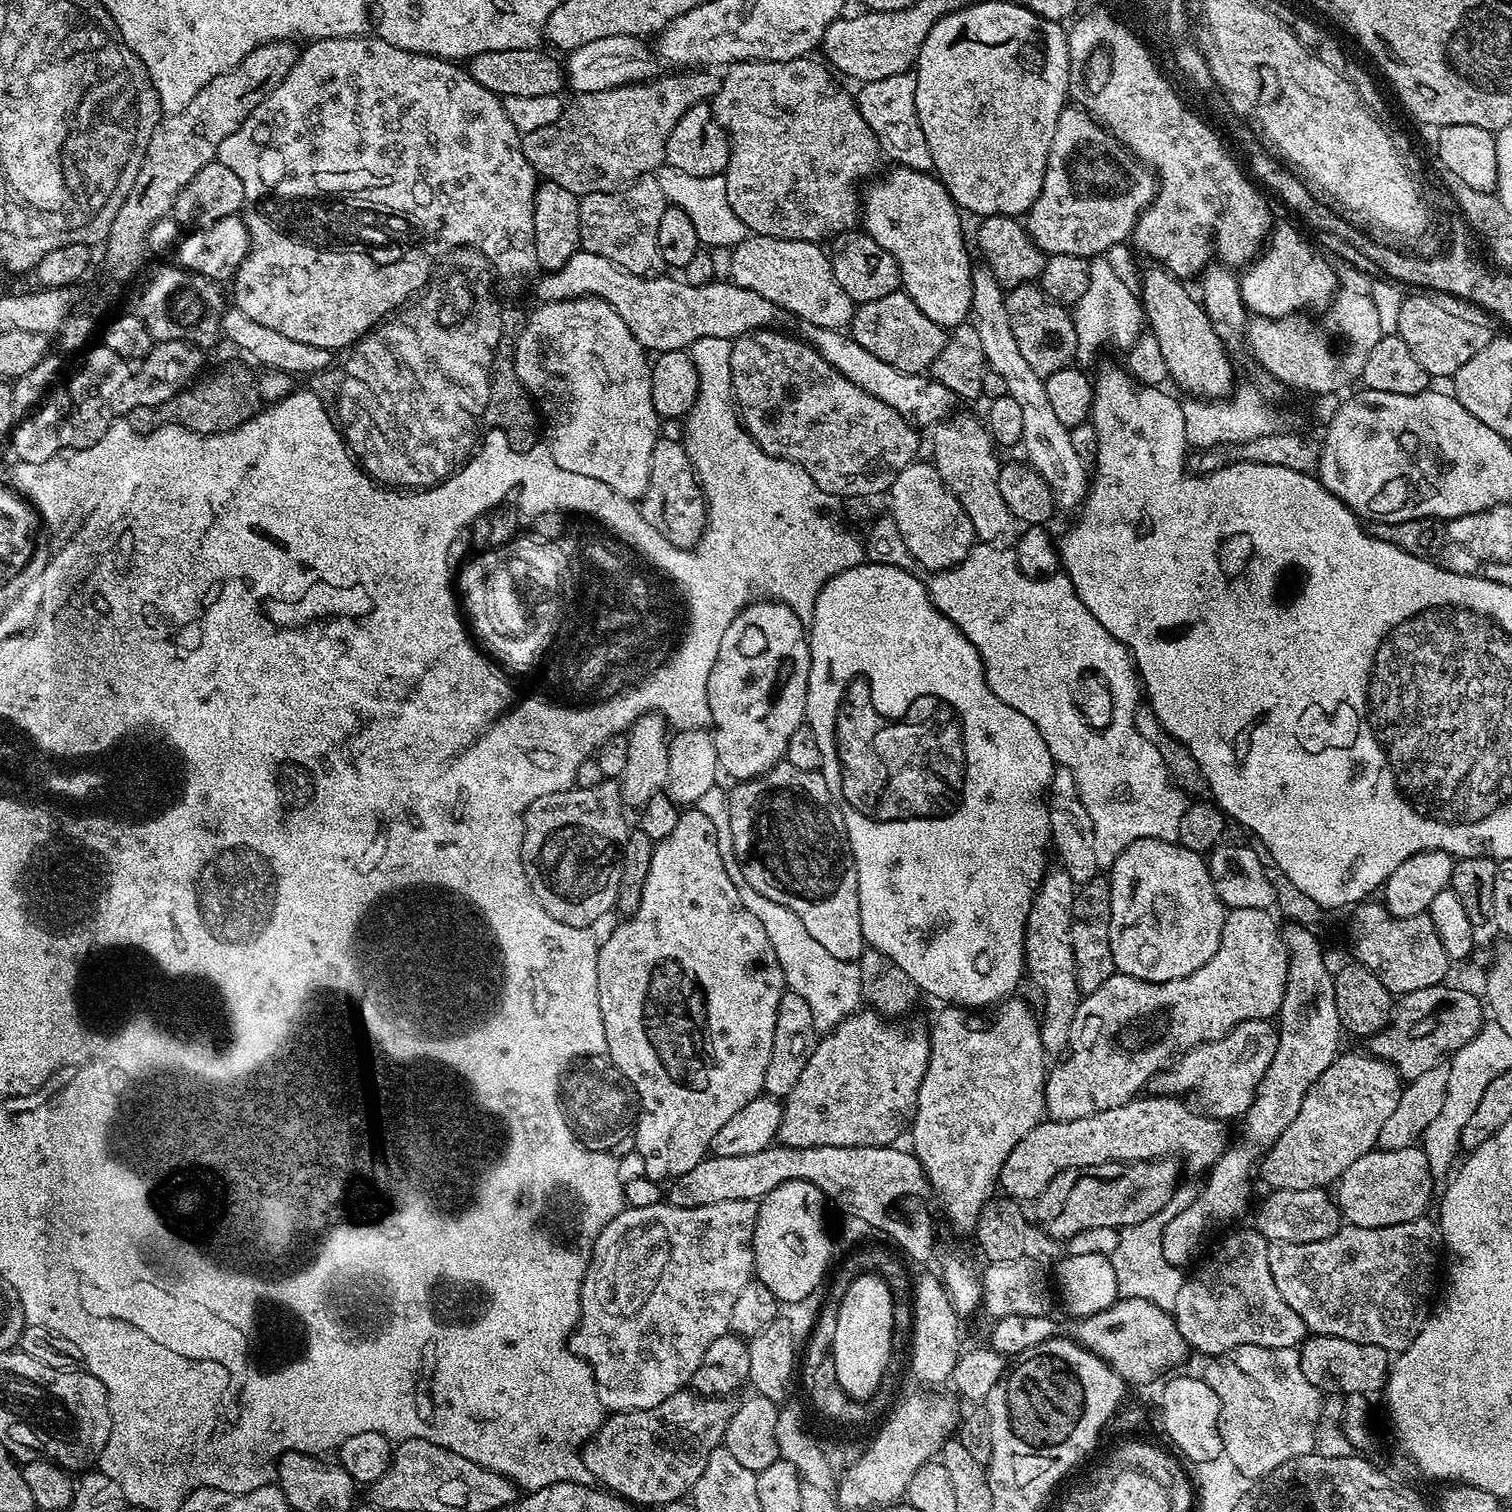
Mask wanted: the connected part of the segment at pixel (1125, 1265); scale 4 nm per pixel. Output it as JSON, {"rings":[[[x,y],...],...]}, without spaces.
{"rings":[[[1181,1182],[1176,1185],[1170,1202],[1166,1202],[1166,1206],[1158,1210],[1158,1214],[1150,1214],[1146,1222],[1138,1222],[1129,1228],[1119,1229],[1118,1246],[1114,1246],[1110,1257],[1117,1278],[1118,1297],[1142,1298],[1159,1308],[1175,1309],[1178,1290],[1182,1290],[1186,1276],[1181,1269],[1170,1266],[1170,1262],[1166,1262],[1166,1254],[1162,1254],[1162,1234],[1170,1221],[1178,1218],[1178,1214],[1182,1214],[1182,1210],[1186,1210],[1186,1206],[1190,1206],[1194,1198],[1200,1196],[1200,1190],[1199,1183]]]}

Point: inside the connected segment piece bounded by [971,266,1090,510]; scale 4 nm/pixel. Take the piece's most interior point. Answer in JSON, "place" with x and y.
{"place":[1047,443]}

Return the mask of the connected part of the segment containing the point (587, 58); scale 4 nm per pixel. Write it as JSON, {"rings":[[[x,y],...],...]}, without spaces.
{"rings":[[[607,36],[571,49],[566,59],[566,84],[573,93],[597,92],[621,88],[623,84],[639,84],[659,77],[662,64],[657,53],[647,48],[638,36]]]}

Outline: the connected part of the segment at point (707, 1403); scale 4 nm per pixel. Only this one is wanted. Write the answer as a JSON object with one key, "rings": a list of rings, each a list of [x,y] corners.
{"rings":[[[695,1390],[675,1392],[650,1410],[614,1412],[584,1445],[582,1455],[593,1481],[637,1505],[672,1504],[689,1495],[706,1470],[706,1458],[721,1447],[726,1426],[737,1410],[728,1398],[702,1396]]]}

